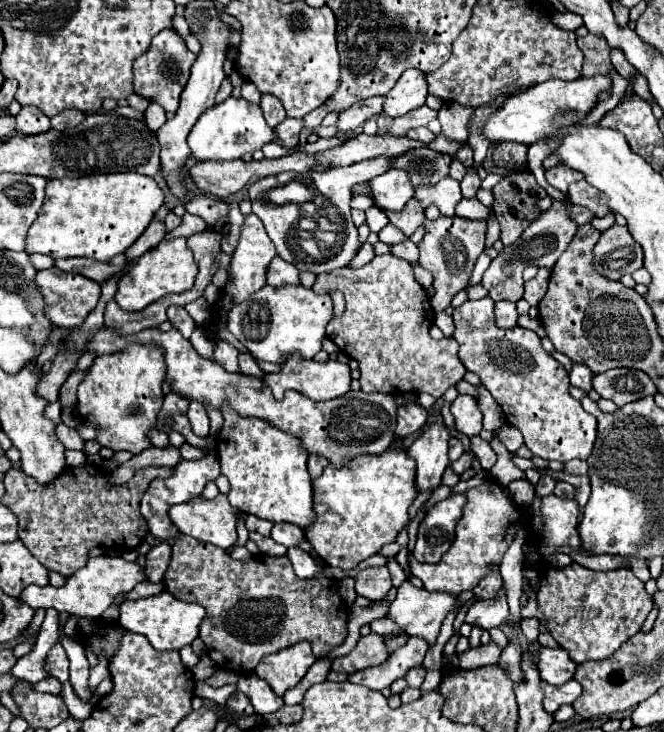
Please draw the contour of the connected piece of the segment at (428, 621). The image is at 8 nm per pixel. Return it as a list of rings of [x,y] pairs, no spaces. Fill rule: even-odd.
[[[405,580],[397,588],[397,598],[391,602],[387,618],[391,618],[395,624],[399,624],[399,628],[403,628],[405,634],[419,636],[419,638],[427,640],[429,648],[433,648],[435,640],[437,640],[437,634],[441,630],[441,622],[445,620],[445,616],[449,614],[449,610],[455,608],[455,598],[457,596],[453,596],[453,594],[427,592],[425,588],[415,588],[409,580]]]

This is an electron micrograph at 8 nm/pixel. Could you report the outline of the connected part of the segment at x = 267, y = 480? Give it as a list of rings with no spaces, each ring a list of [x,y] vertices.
[[[223,408],[225,424],[217,434],[217,456],[221,474],[227,476],[231,490],[229,502],[239,506],[245,514],[253,514],[271,522],[297,524],[307,532],[307,526],[315,522],[313,510],[313,484],[307,472],[307,454],[299,444],[299,438],[281,432],[279,428],[257,420],[241,418],[231,408]]]

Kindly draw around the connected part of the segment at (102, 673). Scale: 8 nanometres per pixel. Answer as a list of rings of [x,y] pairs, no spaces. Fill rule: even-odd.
[[[99,652],[97,658],[99,658],[99,662],[97,662],[97,666],[91,668],[91,676],[89,676],[91,690],[95,690],[99,686],[99,682],[109,676],[109,670],[107,670],[107,654],[105,652]]]

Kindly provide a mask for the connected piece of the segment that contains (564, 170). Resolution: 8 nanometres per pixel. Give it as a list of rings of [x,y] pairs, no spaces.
[[[553,166],[553,168],[549,168],[549,170],[545,172],[545,178],[547,178],[547,182],[549,182],[553,188],[557,188],[557,190],[561,190],[561,192],[567,192],[569,184],[581,180],[583,174],[577,174],[577,170],[571,170],[571,168],[567,168],[567,166]]]

